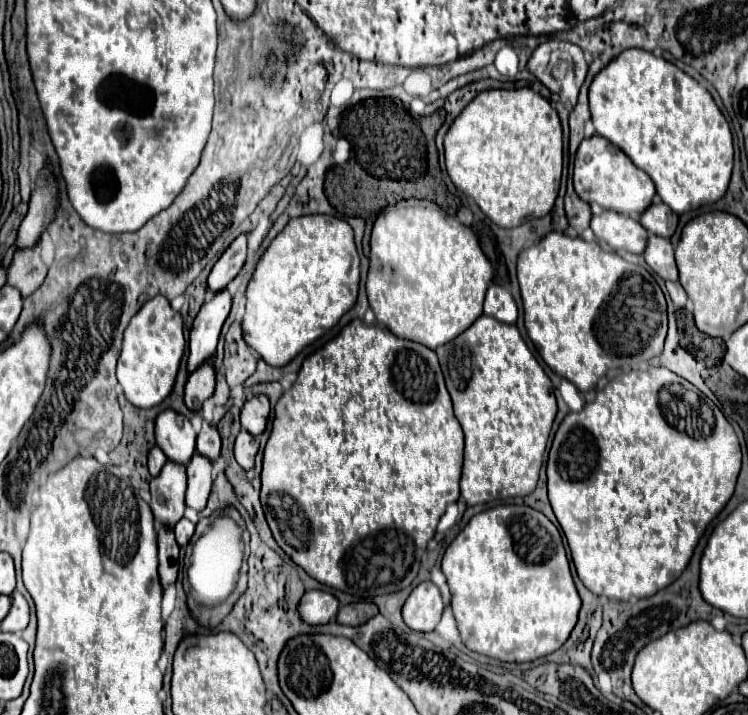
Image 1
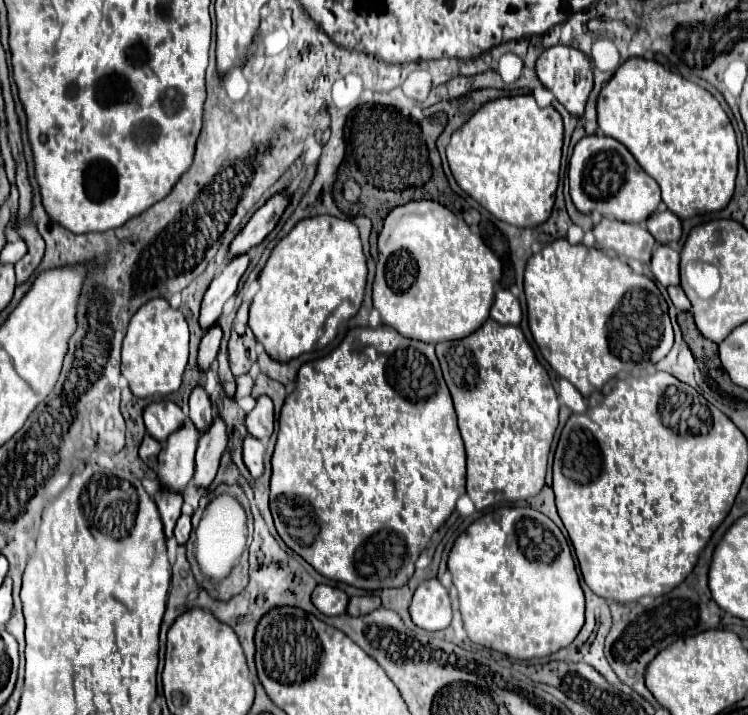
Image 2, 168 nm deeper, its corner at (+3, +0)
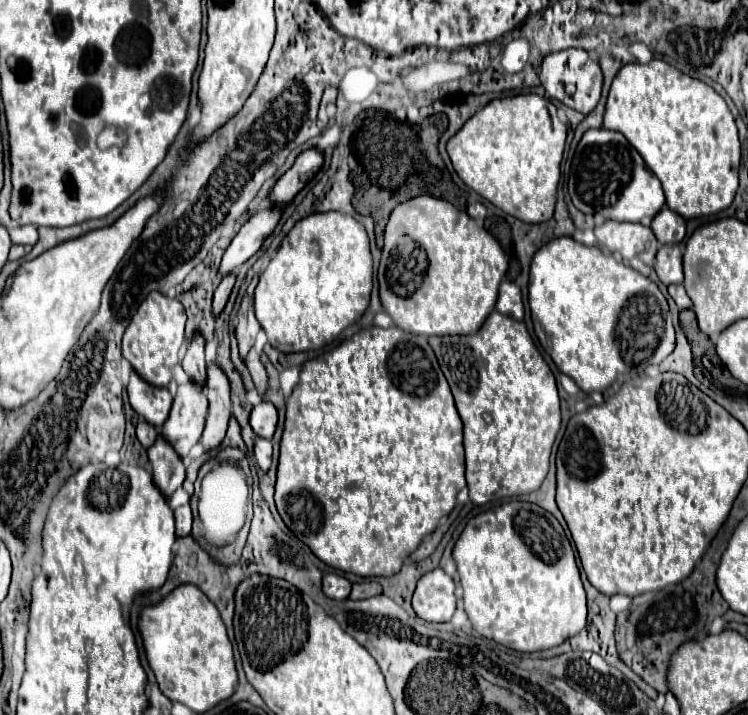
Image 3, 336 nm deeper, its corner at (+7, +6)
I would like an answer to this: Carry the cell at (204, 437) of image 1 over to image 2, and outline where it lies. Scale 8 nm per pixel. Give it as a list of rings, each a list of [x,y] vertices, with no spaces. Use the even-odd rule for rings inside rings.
[[[195,386],[189,396],[189,418],[195,422],[195,426],[203,432],[207,424],[213,420],[213,406],[203,386]]]

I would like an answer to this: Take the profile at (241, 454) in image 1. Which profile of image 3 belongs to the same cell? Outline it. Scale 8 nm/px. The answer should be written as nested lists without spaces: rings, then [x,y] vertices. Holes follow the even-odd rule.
[[[255,438],[255,446],[253,446],[253,454],[255,454],[255,460],[257,460],[257,466],[267,472],[269,466],[271,466],[271,456],[273,456],[273,450],[271,450],[271,442],[267,438]]]

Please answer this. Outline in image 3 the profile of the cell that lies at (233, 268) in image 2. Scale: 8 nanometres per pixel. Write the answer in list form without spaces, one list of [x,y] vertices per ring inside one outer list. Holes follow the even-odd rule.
[[[263,208],[259,214],[249,218],[225,250],[223,260],[219,264],[219,278],[235,272],[235,268],[247,262],[261,248],[263,240],[273,232],[279,218],[281,208]]]

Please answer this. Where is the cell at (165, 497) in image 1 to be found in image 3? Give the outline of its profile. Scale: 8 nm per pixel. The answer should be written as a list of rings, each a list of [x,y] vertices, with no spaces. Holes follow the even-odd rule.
[[[193,382],[179,384],[171,414],[161,428],[163,438],[179,450],[179,458],[187,458],[189,450],[199,442],[207,416],[207,398],[203,388]]]

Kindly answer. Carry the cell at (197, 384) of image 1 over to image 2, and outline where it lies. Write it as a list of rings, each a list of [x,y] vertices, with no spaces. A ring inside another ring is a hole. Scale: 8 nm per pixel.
[[[213,324],[213,326],[205,332],[205,336],[203,336],[203,340],[201,340],[201,346],[199,346],[199,358],[197,358],[199,368],[209,370],[211,362],[213,362],[215,356],[217,356],[219,342],[221,342],[221,334],[223,334],[223,332],[221,332],[221,326],[219,326],[219,324]]]

